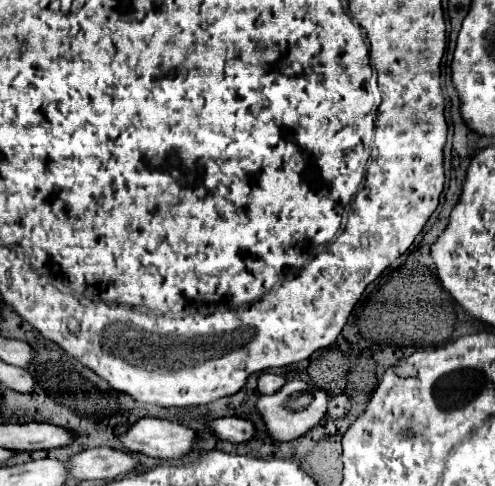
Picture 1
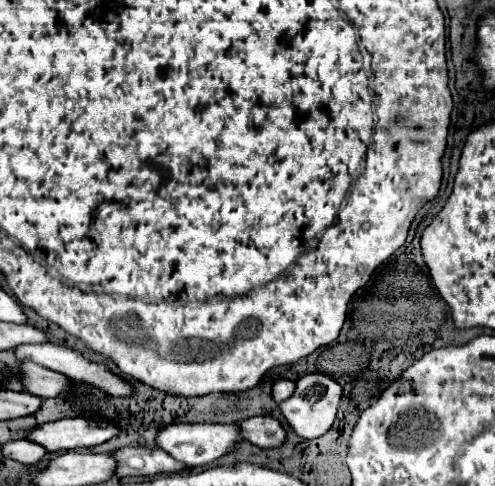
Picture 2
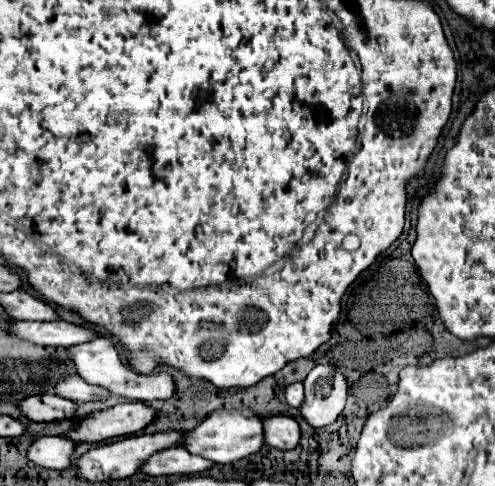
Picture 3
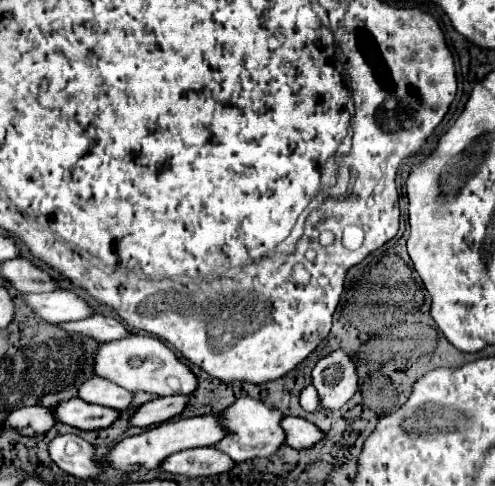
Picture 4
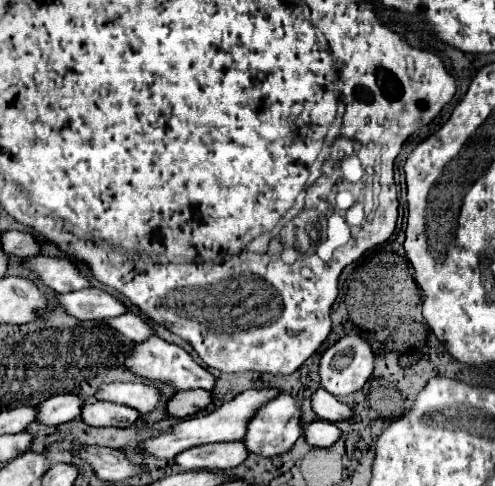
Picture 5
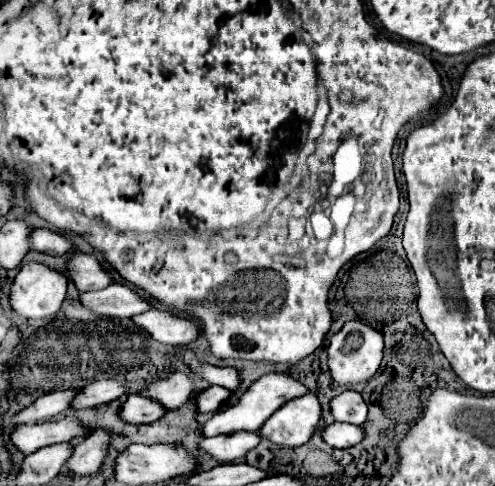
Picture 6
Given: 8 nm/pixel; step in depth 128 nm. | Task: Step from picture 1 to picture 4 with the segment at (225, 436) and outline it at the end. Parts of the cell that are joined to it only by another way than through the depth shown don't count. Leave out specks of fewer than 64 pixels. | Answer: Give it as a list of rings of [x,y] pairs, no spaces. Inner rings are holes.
[[[286,416],[282,420],[282,428],[286,432],[286,444],[290,444],[294,448],[308,448],[308,446],[314,446],[316,442],[324,440],[324,432],[304,418]]]

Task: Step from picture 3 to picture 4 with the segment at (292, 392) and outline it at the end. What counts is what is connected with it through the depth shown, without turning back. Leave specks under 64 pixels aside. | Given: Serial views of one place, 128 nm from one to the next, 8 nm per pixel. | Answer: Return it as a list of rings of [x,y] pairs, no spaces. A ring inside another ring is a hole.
[[[306,386],[306,388],[302,390],[302,394],[300,394],[300,406],[302,406],[306,412],[318,412],[318,410],[322,410],[316,388]]]

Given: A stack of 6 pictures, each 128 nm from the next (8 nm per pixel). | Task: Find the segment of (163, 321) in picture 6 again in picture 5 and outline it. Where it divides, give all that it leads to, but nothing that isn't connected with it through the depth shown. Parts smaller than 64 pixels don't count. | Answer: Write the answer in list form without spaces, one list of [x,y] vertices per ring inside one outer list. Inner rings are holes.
[[[122,314],[118,318],[110,318],[110,320],[104,320],[108,326],[112,326],[114,330],[118,330],[120,334],[124,334],[126,338],[134,340],[134,342],[140,342],[140,340],[146,340],[150,336],[156,336],[154,328],[150,326],[150,322],[138,314]]]

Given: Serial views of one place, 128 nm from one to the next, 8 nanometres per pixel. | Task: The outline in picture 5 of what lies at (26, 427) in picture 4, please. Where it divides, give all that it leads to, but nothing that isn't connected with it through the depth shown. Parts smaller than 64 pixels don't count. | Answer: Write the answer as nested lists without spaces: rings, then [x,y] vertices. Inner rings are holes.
[[[68,394],[52,396],[38,404],[40,406],[38,420],[48,426],[58,426],[58,424],[70,422],[80,416],[80,408],[84,406],[84,402],[86,400],[82,396],[68,396]]]

